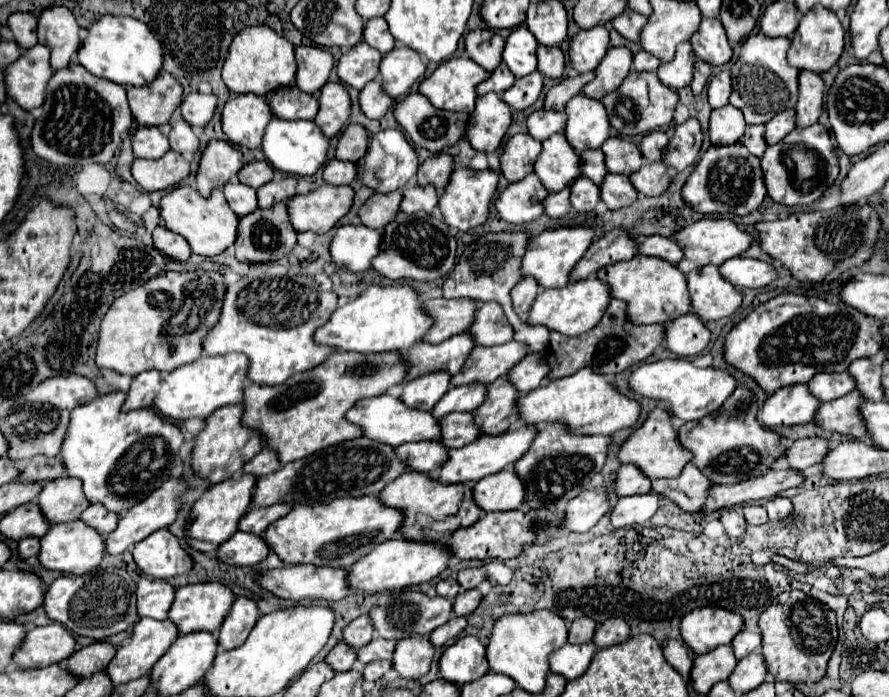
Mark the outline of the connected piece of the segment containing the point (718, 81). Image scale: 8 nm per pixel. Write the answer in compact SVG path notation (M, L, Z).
M723 69L721 73L717 73L717 75L711 77L707 95L709 95L709 103L711 103L713 109L719 109L719 107L729 105L729 95L731 95L731 73L729 73L727 69Z

